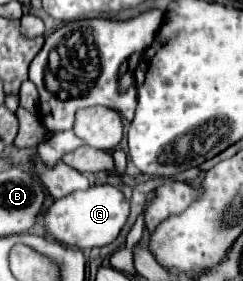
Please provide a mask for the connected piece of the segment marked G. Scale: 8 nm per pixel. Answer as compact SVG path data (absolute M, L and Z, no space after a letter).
M99 184L83 192L73 192L69 194L69 198L55 200L55 204L47 210L45 226L47 226L47 232L57 242L85 250L85 248L111 244L119 236L121 228L125 226L129 212L131 212L131 204L119 188L111 184Z

